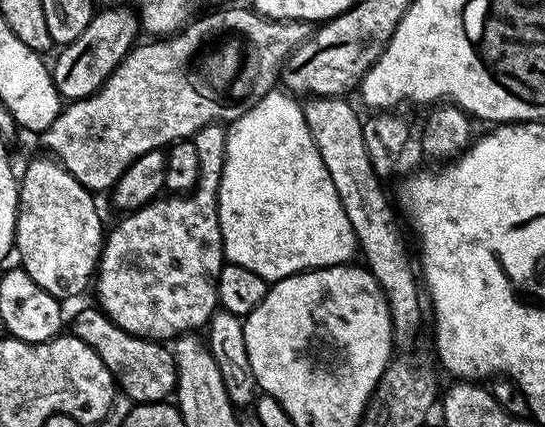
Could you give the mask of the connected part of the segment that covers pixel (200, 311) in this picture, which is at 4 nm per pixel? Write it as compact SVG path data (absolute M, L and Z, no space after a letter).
M223 124L207 125L191 138L198 151L200 174L190 195L164 195L134 212L121 216L116 226L107 230L104 248L100 250L100 264L94 274L95 304L122 331L148 341L161 343L200 331L217 312L216 284L226 263L222 227L218 219L216 200L220 194L220 180L226 163L228 130Z

